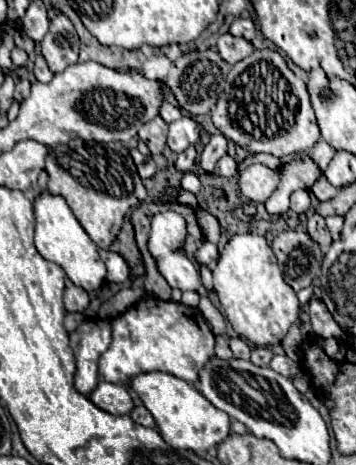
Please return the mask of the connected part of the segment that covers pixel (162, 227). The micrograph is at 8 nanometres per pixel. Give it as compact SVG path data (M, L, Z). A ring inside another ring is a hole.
M160 212L152 220L152 232L148 248L158 262L158 270L168 280L172 288L200 290L200 272L186 254L180 252L180 246L186 238L186 222L176 212Z

